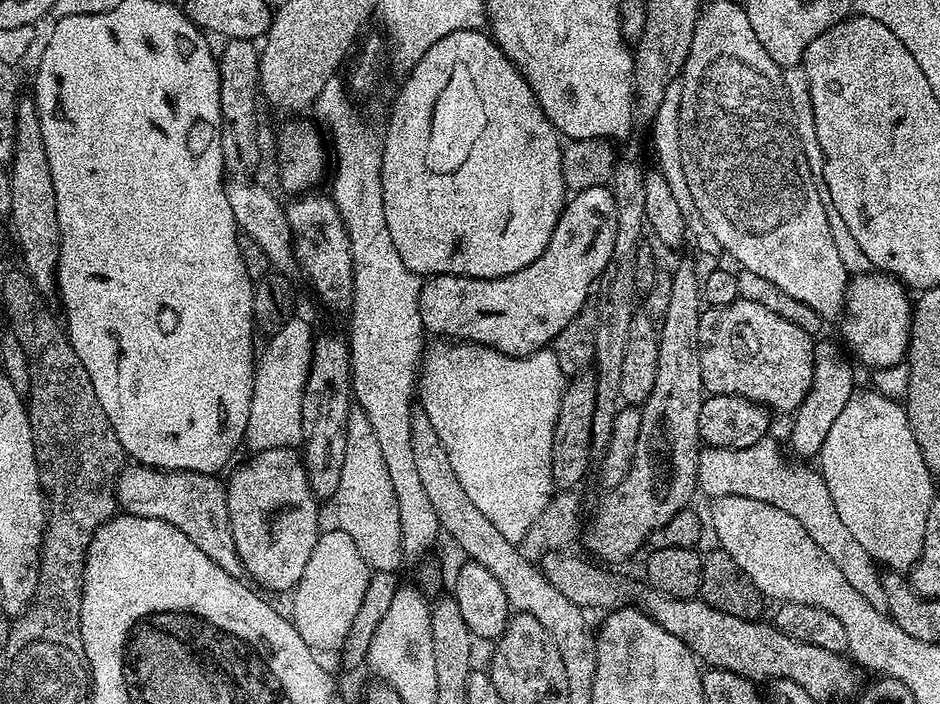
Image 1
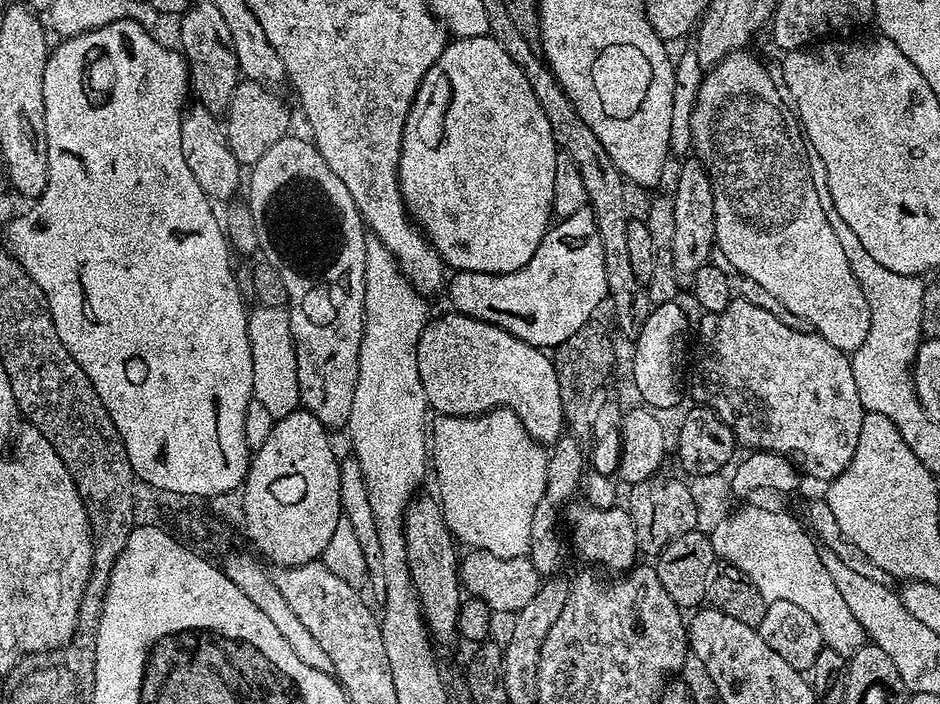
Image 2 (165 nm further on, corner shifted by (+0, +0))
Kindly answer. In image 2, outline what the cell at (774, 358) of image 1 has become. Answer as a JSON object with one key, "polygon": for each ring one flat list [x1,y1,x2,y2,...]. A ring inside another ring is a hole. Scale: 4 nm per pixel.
{"polygon":[[739,298,732,299,726,306,726,310,705,312,699,318,701,319,700,361,697,362,696,368,700,371,701,382,704,383,700,388,700,396,704,399,701,401,707,407,715,410,717,418,726,422,726,426,730,426,730,430,736,435,737,445,744,447,745,444,748,447,746,449,761,452,783,454,797,452,794,460,799,471,804,474,809,472,814,479,824,480,823,482,831,482,838,474,842,474,842,470,846,470,846,466,850,462,850,458,854,456,854,450,858,446,858,434,862,432,862,422,866,411,858,398,858,386,854,386,854,370,849,353,838,350,838,346,830,346,830,342,826,342,826,338,817,336,815,331,790,330,790,326,786,326,786,322,774,318,774,314,770,314,770,310,762,310,762,306,754,306,754,302,746,302]]}

